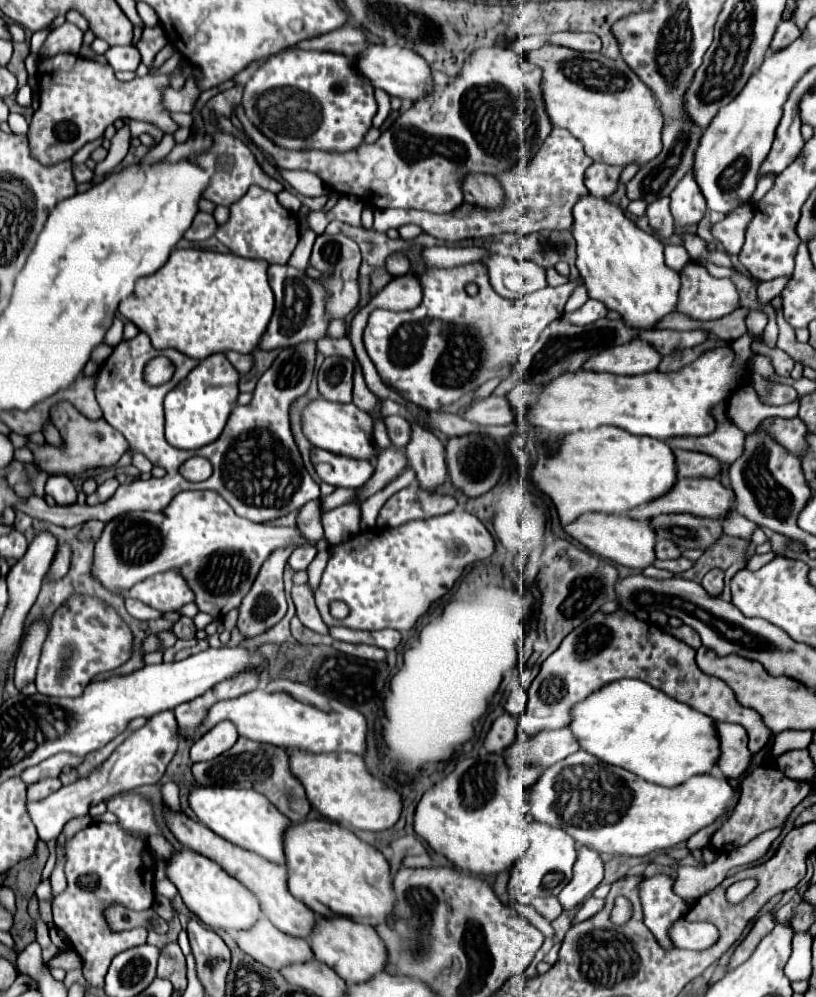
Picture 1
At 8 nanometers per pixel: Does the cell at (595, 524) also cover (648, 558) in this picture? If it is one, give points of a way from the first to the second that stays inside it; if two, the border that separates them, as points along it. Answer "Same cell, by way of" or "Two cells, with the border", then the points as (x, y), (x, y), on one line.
Same cell, by way of (633, 558)

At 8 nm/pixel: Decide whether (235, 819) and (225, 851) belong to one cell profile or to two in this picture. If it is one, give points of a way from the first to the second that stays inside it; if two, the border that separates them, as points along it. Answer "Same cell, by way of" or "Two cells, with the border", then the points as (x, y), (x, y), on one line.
Two cells, with the border (205, 825), (208, 829), (214, 831), (216, 835), (226, 839), (226, 841), (230, 841), (230, 843), (254, 854)

